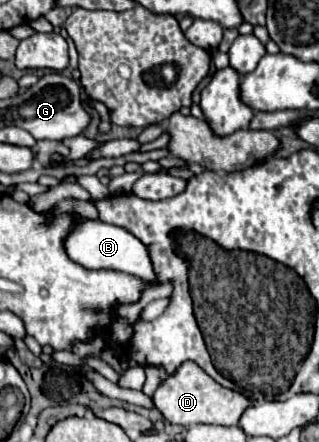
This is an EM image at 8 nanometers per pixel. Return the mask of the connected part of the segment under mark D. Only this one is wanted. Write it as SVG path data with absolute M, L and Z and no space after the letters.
M183 363L177 375L167 377L165 383L153 395L155 409L173 425L193 425L193 423L213 423L213 425L237 425L241 413L249 405L247 397L221 387L217 381L209 379L201 367L195 363Z

